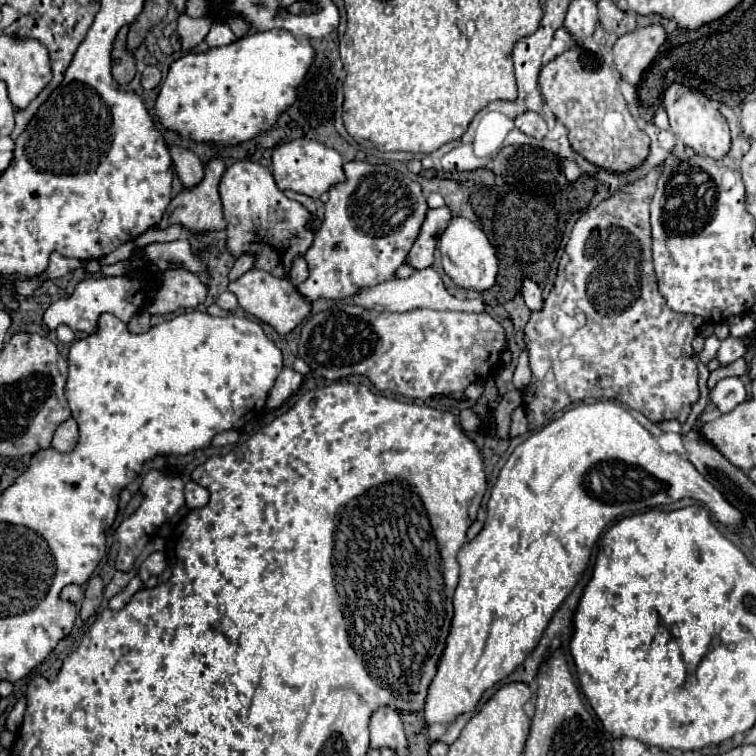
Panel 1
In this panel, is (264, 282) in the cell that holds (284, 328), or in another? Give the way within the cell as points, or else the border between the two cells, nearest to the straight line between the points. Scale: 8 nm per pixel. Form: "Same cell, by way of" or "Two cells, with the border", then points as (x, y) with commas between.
Same cell, by way of (282, 303)

